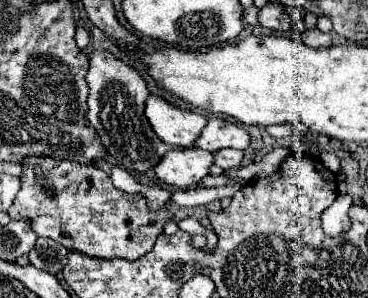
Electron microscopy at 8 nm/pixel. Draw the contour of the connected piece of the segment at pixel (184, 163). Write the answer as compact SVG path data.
M171 149L161 163L155 167L157 179L169 187L189 189L195 187L207 173L213 163L213 153L199 149Z

